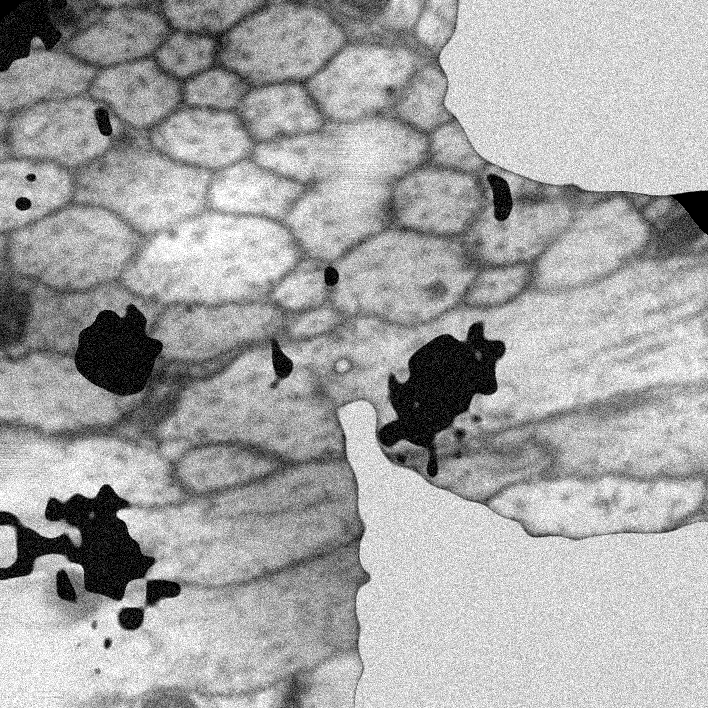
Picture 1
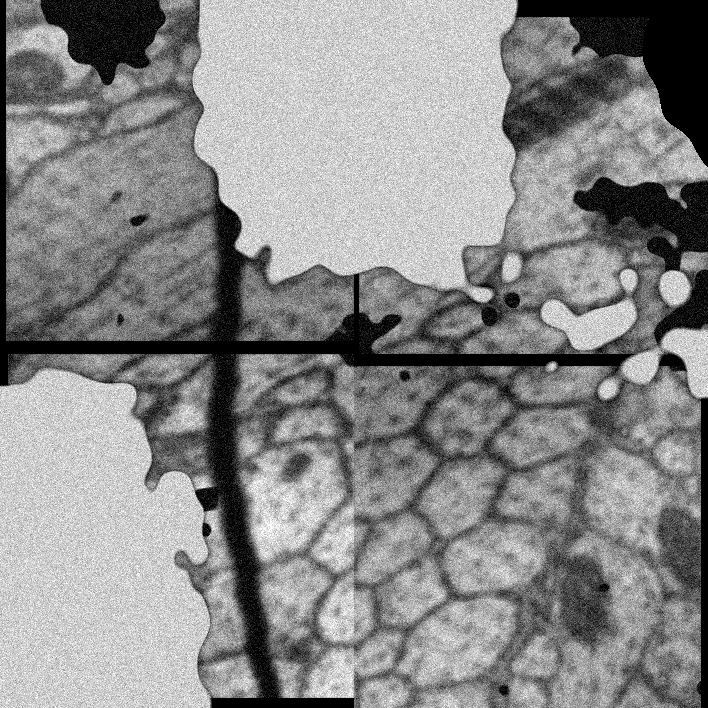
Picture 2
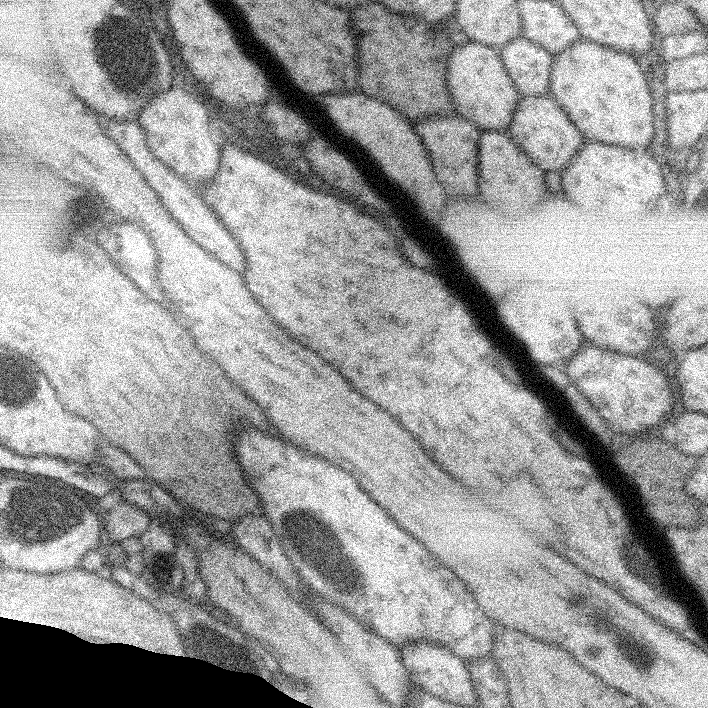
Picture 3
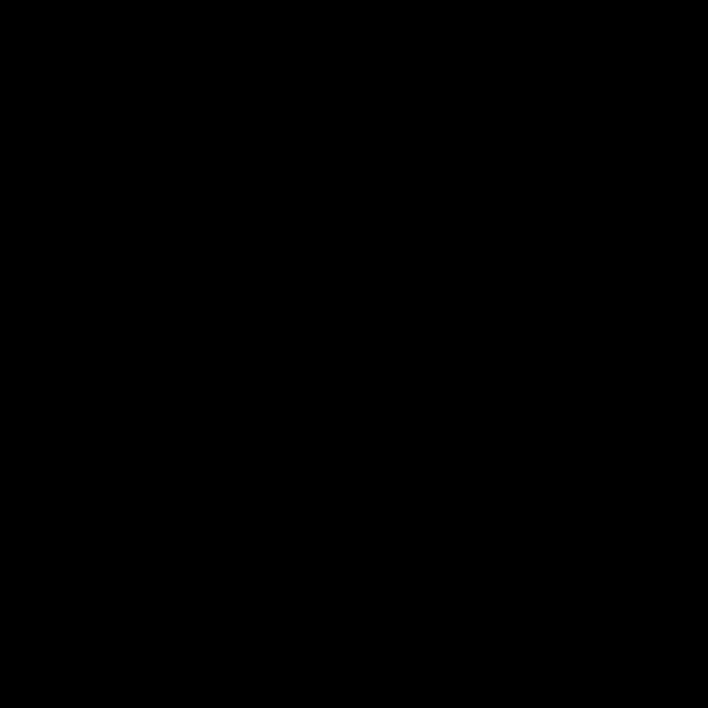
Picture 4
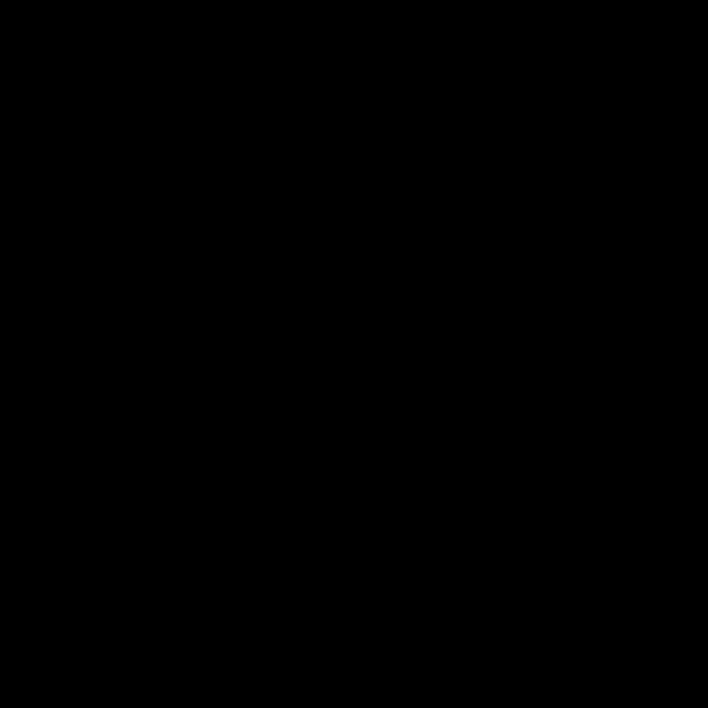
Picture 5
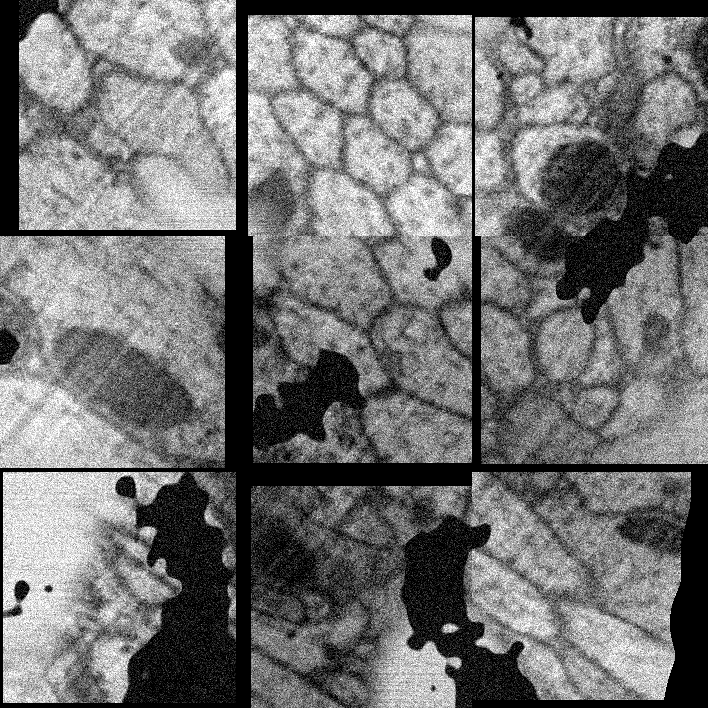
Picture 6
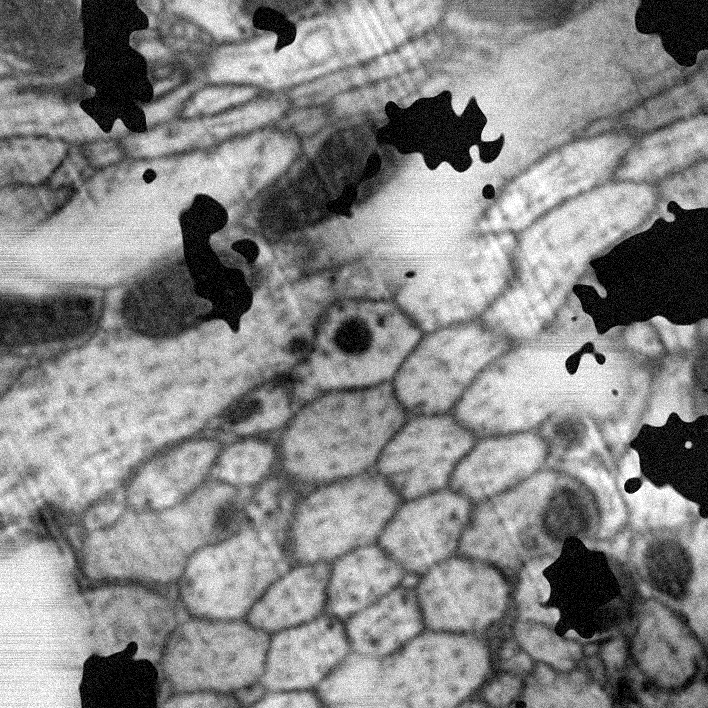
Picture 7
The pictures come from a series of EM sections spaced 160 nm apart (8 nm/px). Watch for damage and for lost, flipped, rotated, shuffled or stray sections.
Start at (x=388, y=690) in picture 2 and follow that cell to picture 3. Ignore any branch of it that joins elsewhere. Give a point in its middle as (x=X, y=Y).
(x=543, y=20)

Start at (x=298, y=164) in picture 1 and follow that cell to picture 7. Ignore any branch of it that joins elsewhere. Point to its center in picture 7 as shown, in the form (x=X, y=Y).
(x=355, y=581)

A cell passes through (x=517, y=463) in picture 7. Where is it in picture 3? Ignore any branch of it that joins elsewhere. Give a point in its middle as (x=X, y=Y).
(x=610, y=317)

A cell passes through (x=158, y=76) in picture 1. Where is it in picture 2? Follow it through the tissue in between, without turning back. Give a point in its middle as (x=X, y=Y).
(x=339, y=679)

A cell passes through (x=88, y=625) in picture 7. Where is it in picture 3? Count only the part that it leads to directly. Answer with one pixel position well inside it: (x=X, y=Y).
(x=304, y=43)

